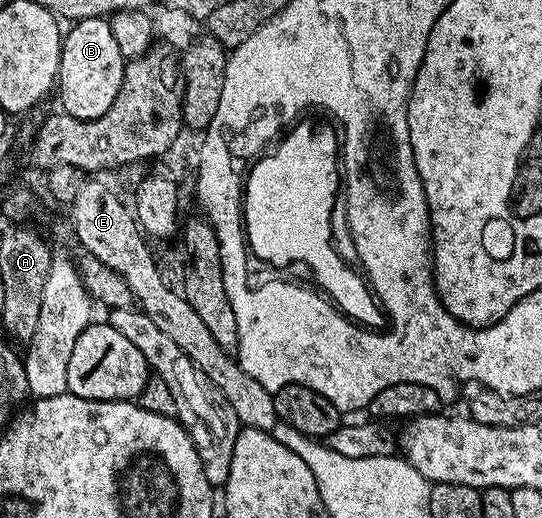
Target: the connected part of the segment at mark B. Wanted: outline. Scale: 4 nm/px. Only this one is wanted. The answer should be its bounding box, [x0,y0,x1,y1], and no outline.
[56,17,127,121]

